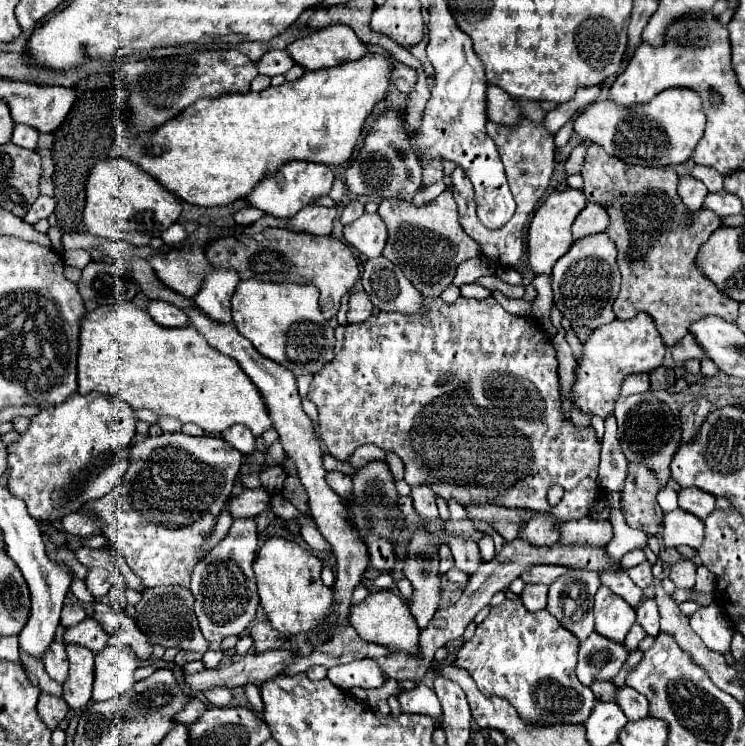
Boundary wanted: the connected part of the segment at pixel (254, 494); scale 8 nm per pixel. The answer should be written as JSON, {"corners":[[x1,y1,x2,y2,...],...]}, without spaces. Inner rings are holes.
{"corners":[[248,488,244,490,240,496,232,498,232,516,258,516,262,514,264,510,268,510,270,506,270,494,264,490,264,488]]}

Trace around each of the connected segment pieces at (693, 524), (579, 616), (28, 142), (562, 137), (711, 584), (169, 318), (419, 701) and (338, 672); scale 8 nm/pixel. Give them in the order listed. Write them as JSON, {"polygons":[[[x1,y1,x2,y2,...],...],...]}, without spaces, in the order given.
{"polygons":[[[682,508,664,514,664,544,698,548,704,542,704,522]],[[574,570,560,576,548,590,548,612,578,640,586,640,594,632,592,606,598,586,598,572]],[[16,124,16,126,14,126,12,142,14,142,16,146,34,150,34,148,36,148,36,140,38,140,38,130,32,130,30,126,22,126,22,124]],[[574,118,567,122,555,135,554,135,554,143,557,148,563,147,569,141,572,133,573,133,573,122]],[[698,566,696,572,696,592,714,592,716,590,716,578,706,566]],[[152,300,148,304,148,314,152,316,154,322,158,322,160,326,166,326,166,328,180,328,180,326,188,324,188,316,182,314,182,310,170,302]],[[424,682,416,686,414,690,406,690,398,694,398,704,404,714,428,714,434,720,438,720,440,714,440,702,432,688,428,688]],[[362,660,362,662,350,662,346,666,330,668,328,680,336,688,350,694,354,688,380,688,384,684,384,674,380,672,374,660]]]}

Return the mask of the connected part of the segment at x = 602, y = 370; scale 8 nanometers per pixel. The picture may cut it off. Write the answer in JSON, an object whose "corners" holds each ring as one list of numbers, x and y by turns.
{"corners":[[646,312,630,320,614,320,602,328,592,330,590,338,584,342,582,360,576,368,576,386,574,402,586,414,596,414,606,418,614,410,614,400,620,396,620,384,628,374,634,372,652,372,662,366,666,346,654,320]]}

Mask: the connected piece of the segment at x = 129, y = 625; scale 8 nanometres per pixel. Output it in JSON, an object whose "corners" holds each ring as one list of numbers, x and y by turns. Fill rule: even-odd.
{"corners":[[100,600,92,602,92,610,94,610,94,618,100,622,100,626,110,636,118,636,122,644,128,644,140,660,152,656,152,646,148,644,146,636,136,628,136,622,132,616,126,616,124,612,114,612,112,606,108,606,106,602,100,602]]}

